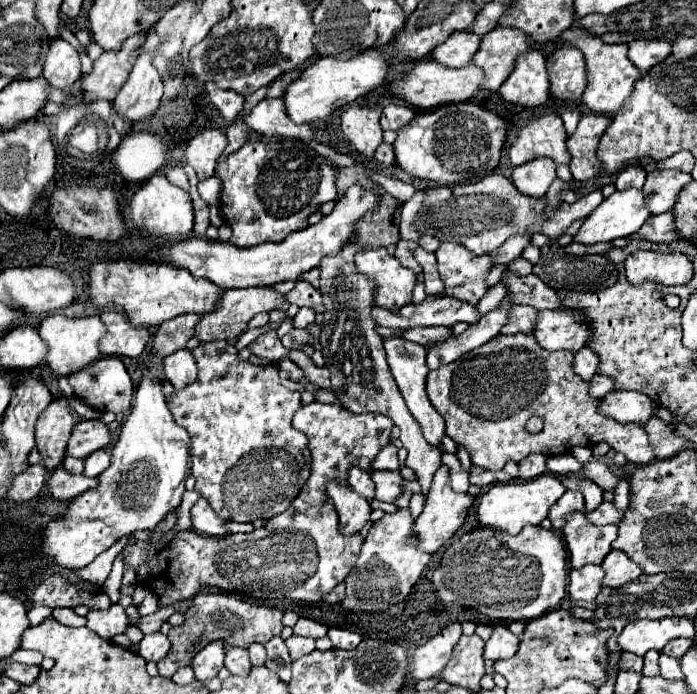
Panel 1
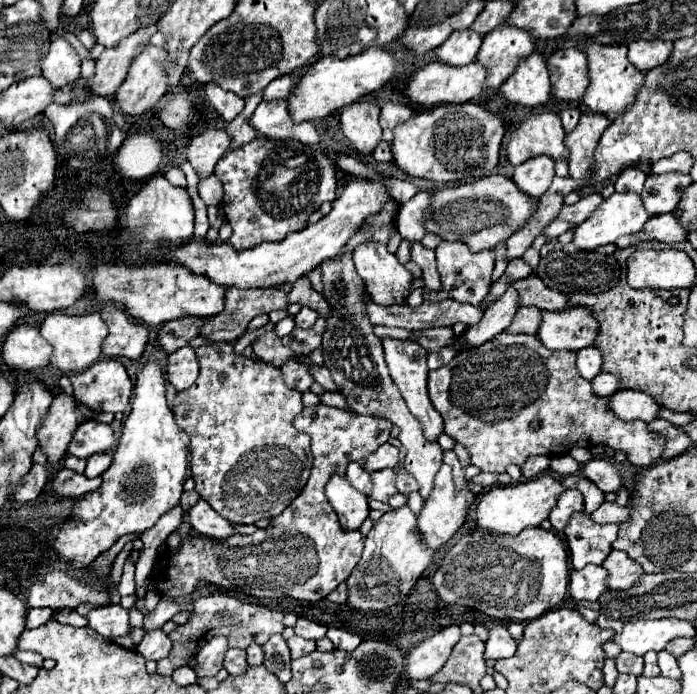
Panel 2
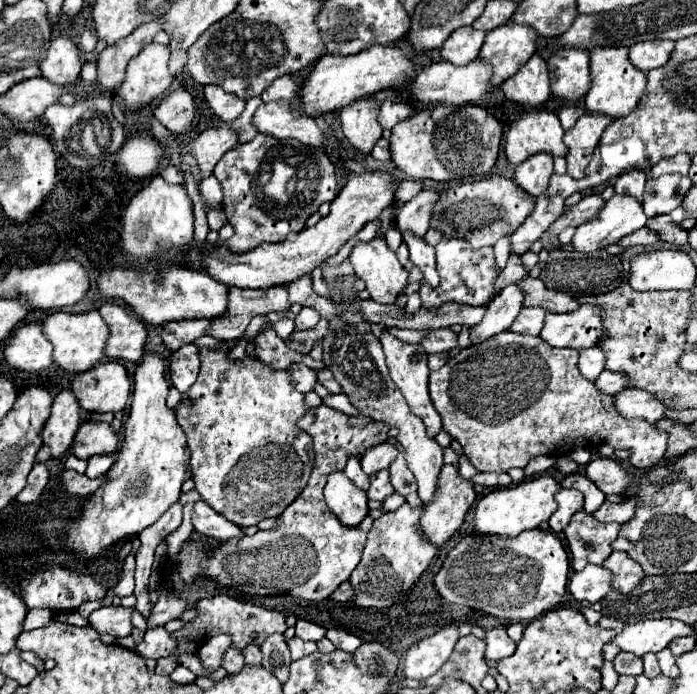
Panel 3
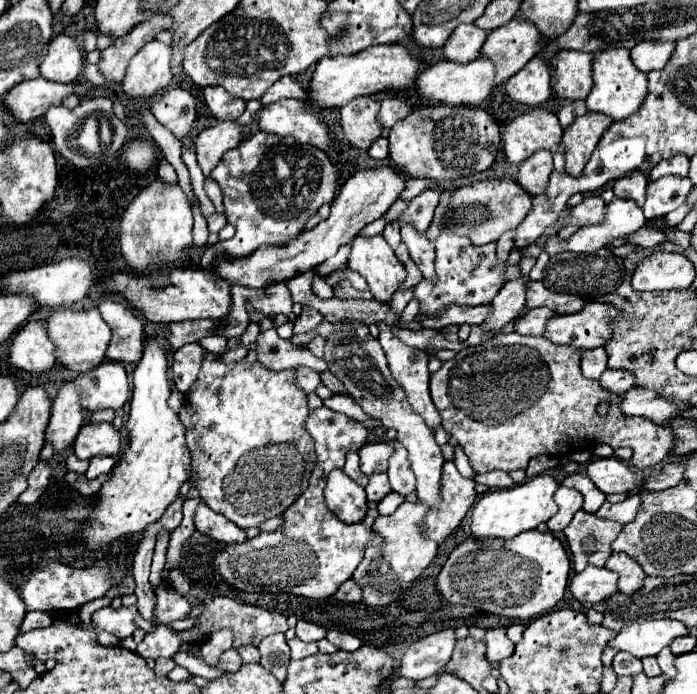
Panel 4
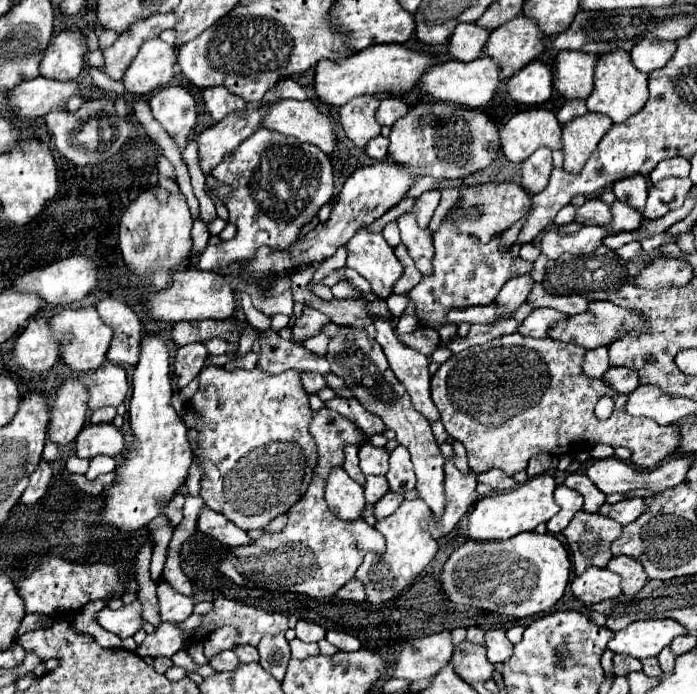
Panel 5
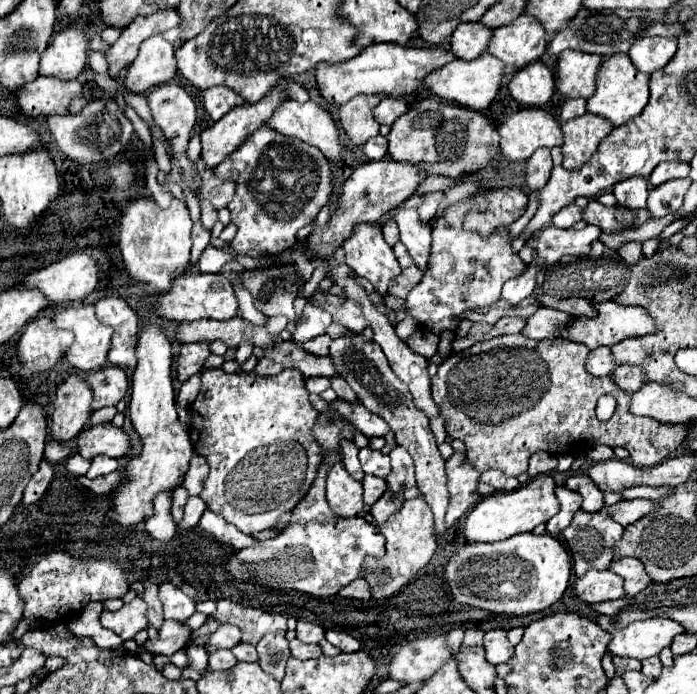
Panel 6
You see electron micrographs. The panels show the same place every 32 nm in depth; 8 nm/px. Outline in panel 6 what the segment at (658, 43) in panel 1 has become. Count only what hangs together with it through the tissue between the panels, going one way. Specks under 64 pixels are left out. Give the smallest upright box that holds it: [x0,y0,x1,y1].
[630,38,676,74]

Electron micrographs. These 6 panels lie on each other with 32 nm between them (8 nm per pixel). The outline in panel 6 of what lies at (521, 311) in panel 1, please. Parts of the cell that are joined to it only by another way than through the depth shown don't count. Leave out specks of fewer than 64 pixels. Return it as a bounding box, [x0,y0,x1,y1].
[522,308,572,340]

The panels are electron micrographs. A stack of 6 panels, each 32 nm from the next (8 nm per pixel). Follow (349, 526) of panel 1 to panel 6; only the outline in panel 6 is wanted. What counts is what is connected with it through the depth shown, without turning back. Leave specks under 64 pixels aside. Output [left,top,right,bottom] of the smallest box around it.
[326,464,364,518]

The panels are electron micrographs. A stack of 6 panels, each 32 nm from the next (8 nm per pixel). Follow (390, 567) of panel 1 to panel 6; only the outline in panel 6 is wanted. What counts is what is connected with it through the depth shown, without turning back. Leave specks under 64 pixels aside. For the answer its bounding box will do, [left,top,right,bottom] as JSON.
[360,496,438,602]

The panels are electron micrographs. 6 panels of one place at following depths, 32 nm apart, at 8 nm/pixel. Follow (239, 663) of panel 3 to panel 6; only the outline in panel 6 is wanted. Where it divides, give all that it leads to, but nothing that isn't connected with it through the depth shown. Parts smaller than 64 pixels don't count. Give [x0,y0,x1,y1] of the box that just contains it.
[208,650,236,670]

